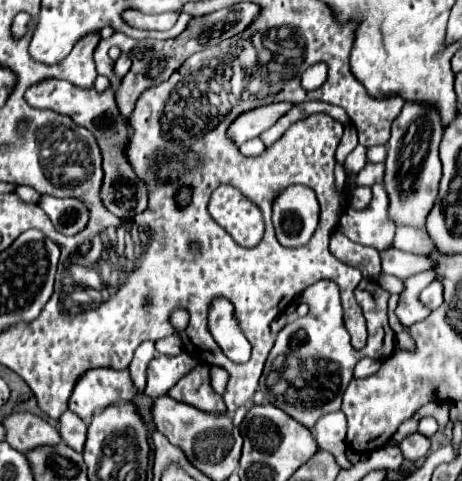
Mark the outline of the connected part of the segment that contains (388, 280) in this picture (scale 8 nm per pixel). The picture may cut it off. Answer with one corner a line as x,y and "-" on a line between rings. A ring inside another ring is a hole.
381,274
377,282
379,282
381,288
385,288
391,294
399,294
401,288
403,288
403,282
399,278
395,278
395,276
389,276
389,274

